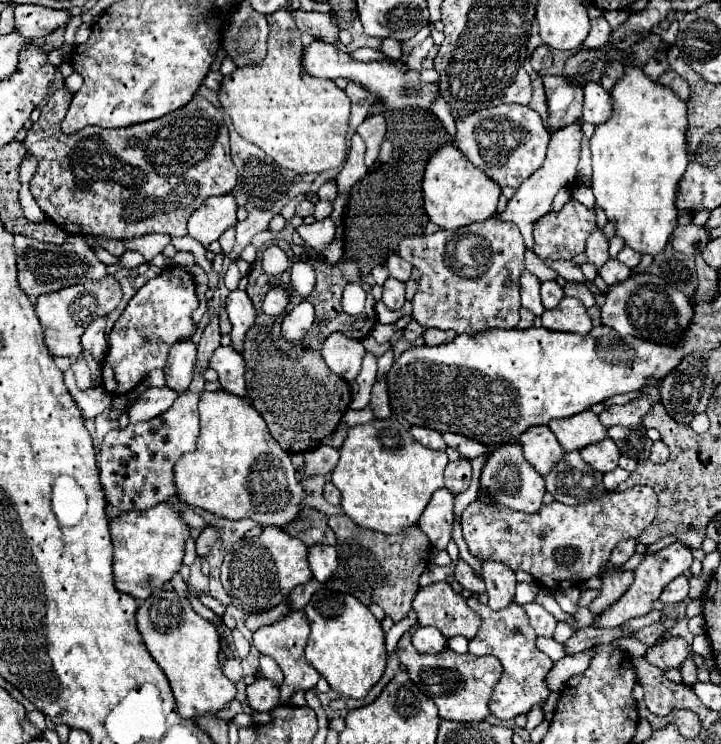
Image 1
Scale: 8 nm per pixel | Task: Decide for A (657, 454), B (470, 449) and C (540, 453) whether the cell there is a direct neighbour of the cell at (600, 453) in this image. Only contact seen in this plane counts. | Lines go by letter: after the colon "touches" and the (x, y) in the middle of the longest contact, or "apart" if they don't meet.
A: apart
B: apart
C: apart

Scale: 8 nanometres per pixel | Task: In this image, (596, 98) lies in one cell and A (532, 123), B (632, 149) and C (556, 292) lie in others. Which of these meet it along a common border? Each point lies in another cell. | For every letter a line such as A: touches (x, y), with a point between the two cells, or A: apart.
A: apart
B: touches (611, 109)
C: apart

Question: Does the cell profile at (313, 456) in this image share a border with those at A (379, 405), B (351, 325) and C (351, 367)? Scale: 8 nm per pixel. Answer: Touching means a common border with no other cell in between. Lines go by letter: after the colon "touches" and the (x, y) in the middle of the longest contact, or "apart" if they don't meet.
A: apart
B: touches (311, 449)
C: apart

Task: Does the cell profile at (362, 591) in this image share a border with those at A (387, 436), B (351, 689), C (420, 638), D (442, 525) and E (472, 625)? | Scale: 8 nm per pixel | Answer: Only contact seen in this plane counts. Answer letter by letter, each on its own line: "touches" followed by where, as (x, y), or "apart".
A: touches (373, 529)
B: touches (359, 599)
C: apart
D: touches (426, 535)
E: touches (414, 598)

